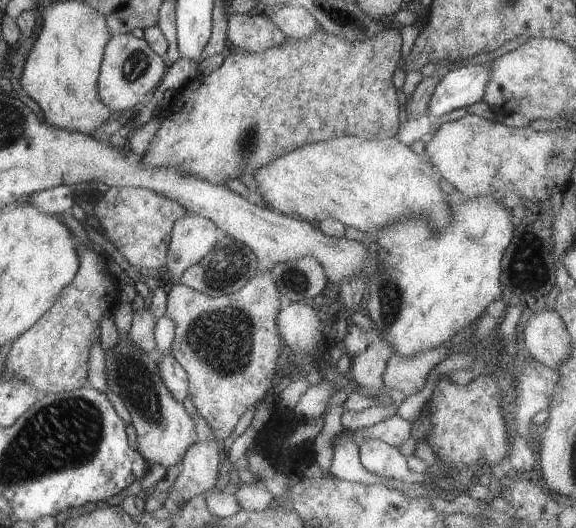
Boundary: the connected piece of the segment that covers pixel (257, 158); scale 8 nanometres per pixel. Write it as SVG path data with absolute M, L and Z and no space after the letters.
M319 28L306 39L285 38L281 45L261 53L245 54L244 52L231 52L224 54L222 65L208 74L197 74L182 88L175 91L169 104L167 104L158 130L150 139L146 150L141 155L141 164L145 167L173 166L183 175L194 175L197 179L213 185L226 187L227 180L234 180L245 172L254 174L261 166L267 165L275 158L287 154L288 151L301 147L305 143L315 143L328 139L354 136L361 139L383 139L397 134L398 125L403 120L401 107L396 101L395 88L392 85L392 72L400 60L400 33L394 29L387 29L376 33L365 41L349 41Z

